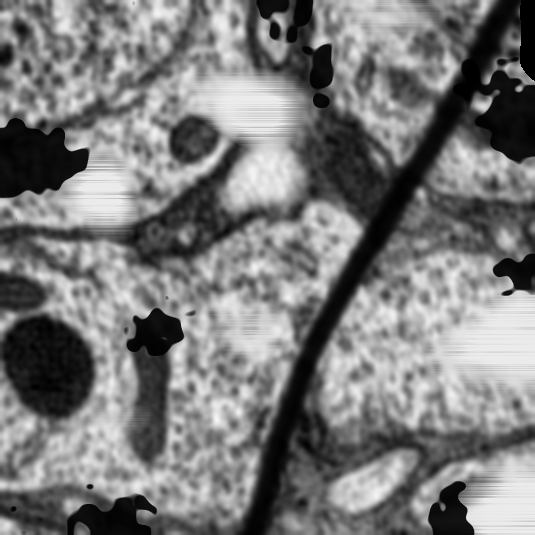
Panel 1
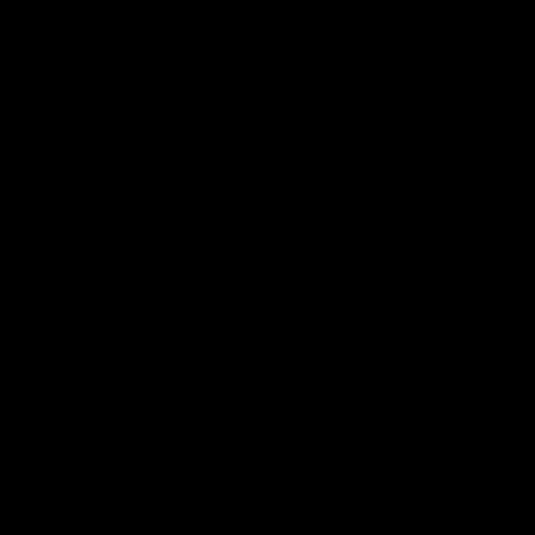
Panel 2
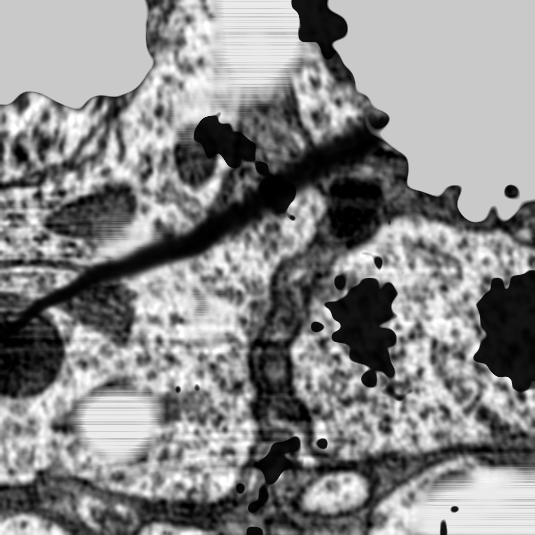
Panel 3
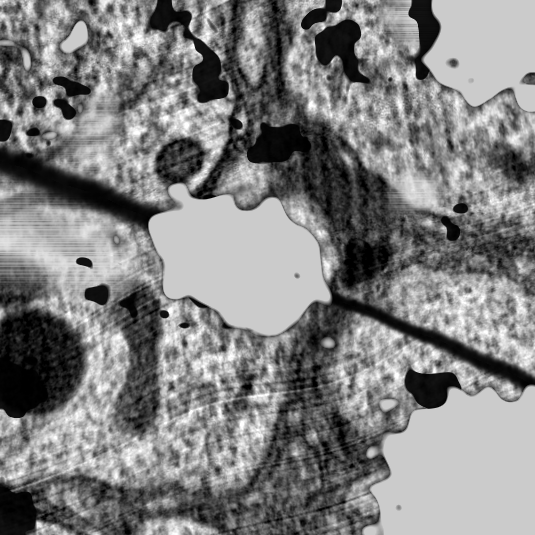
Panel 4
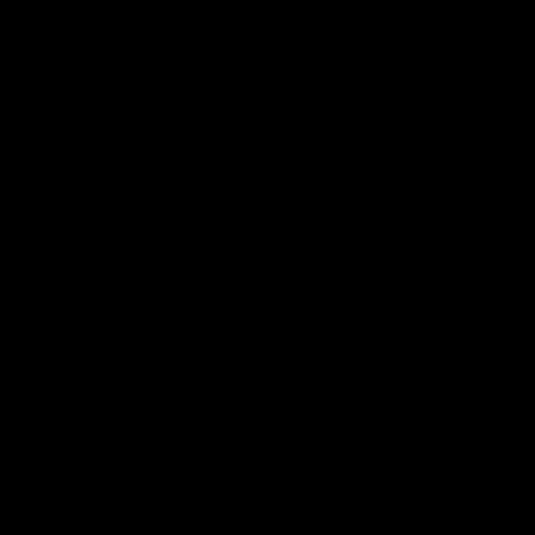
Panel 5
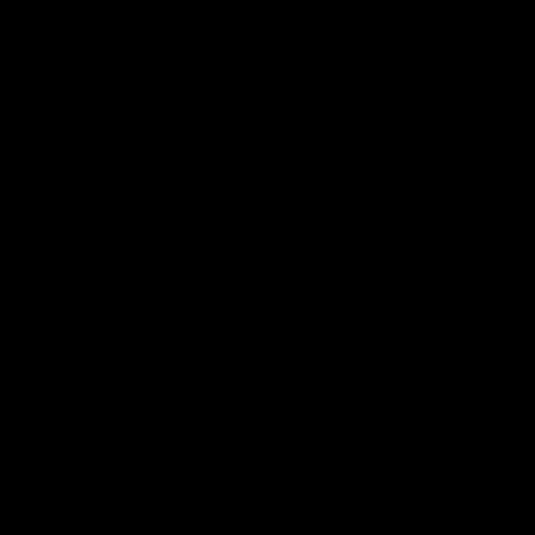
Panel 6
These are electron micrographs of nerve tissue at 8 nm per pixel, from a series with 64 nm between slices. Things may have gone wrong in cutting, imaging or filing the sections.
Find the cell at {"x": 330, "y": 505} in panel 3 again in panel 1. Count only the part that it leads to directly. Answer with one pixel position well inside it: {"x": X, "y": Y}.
{"x": 372, "y": 483}

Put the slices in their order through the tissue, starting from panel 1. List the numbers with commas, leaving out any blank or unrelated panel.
1, 4, 3

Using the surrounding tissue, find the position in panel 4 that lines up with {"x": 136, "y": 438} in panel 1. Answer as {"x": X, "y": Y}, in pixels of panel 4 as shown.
{"x": 128, "y": 408}

